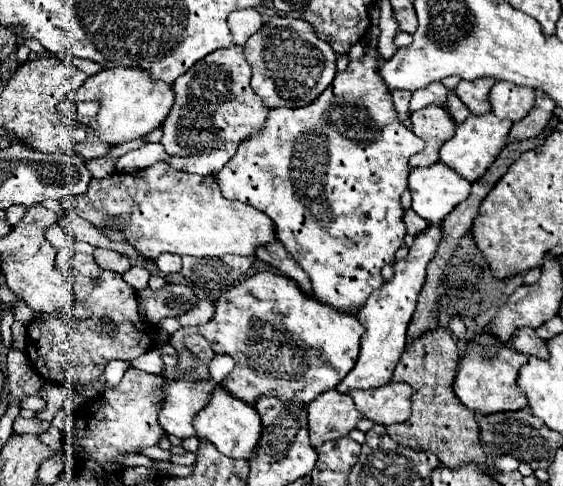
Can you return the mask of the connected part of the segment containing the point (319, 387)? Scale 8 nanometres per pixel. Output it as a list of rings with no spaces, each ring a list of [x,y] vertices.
[[[259,272],[223,292],[217,300],[217,312],[207,324],[181,328],[167,342],[181,342],[187,334],[209,338],[215,354],[229,354],[235,360],[233,372],[219,384],[245,404],[255,406],[259,396],[309,404],[349,374],[357,362],[363,332],[365,328],[353,314],[337,312],[305,296],[293,280],[281,274]]]

